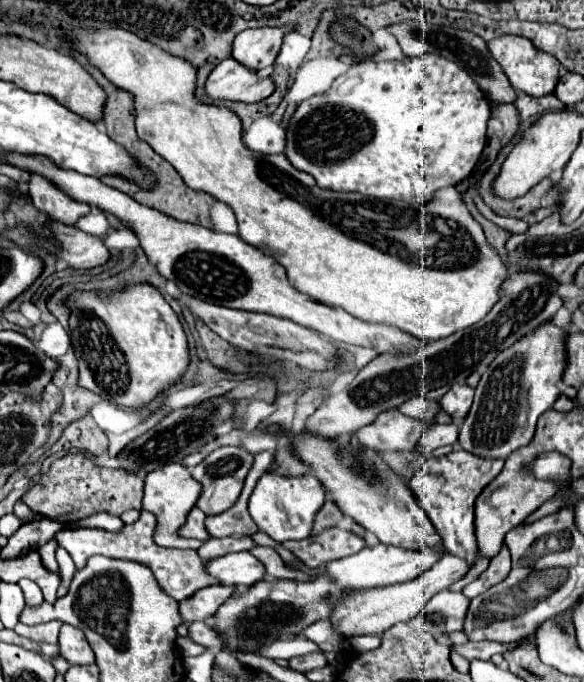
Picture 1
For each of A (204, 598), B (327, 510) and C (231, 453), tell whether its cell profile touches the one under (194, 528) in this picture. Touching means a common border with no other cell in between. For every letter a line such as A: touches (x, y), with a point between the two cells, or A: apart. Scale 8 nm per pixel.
A: apart
B: apart
C: touches (201, 510)

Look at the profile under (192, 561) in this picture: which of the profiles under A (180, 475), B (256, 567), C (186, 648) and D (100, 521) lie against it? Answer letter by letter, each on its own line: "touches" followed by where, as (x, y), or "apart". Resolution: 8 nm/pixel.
A: touches (154, 533)
B: touches (207, 574)
C: apart
D: touches (101, 528)

